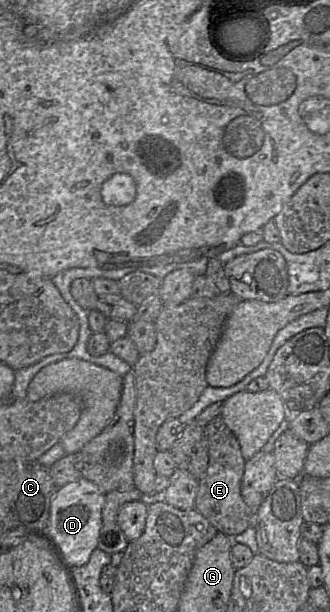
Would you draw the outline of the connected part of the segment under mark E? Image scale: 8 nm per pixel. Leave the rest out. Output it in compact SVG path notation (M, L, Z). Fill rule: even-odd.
M222 416L214 418L206 427L208 440L208 468L199 480L194 509L197 510L219 533L235 537L253 525L253 512L241 495L241 483L246 460L242 456L237 438L227 427Z

